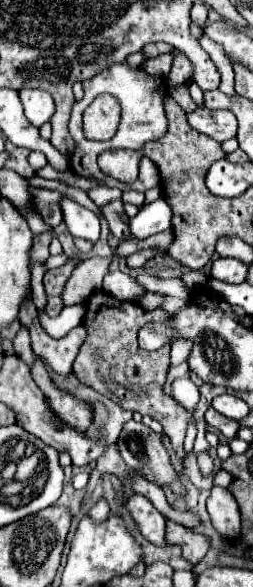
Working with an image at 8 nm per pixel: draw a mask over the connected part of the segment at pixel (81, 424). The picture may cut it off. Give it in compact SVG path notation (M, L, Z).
M35 358L33 366L31 366L31 376L37 382L37 386L43 390L43 394L47 396L51 408L59 414L61 420L65 420L67 424L71 424L77 430L87 430L93 422L93 406L85 400L79 400L77 396L59 390L53 380L47 374L45 364L41 362L41 358Z

